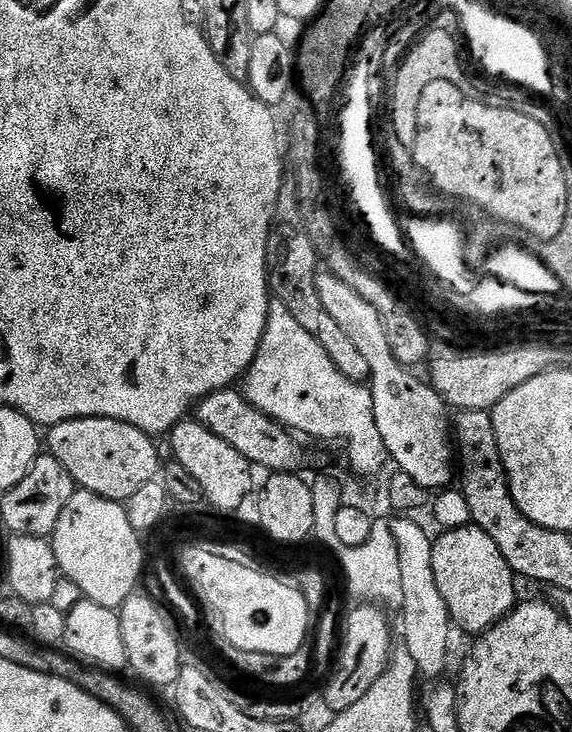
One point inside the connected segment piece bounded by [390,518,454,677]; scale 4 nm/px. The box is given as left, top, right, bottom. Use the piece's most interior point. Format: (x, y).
(424, 619)

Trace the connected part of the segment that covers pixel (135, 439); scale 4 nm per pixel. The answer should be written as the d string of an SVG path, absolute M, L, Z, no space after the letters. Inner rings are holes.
M78 418L53 424L46 432L46 448L70 470L70 478L74 478L77 486L107 500L127 502L146 482L157 479L162 472L157 441L138 430L138 426L114 418Z

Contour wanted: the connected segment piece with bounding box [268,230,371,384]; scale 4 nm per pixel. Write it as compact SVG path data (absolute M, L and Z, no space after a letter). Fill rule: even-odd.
M296 230L285 234L284 249L277 256L275 253L271 257L268 266L268 283L275 299L280 300L282 306L290 310L290 314L294 314L294 322L298 322L298 326L302 326L302 330L306 330L306 334L310 334L310 338L314 338L318 346L322 346L322 350L330 354L330 362L334 362L334 366L342 370L346 378L350 378L356 384L364 384L371 374L370 365L362 358L350 339L346 338L345 331L334 322L326 307L322 306L318 290L315 288L317 271L318 257L312 239L303 230Z

